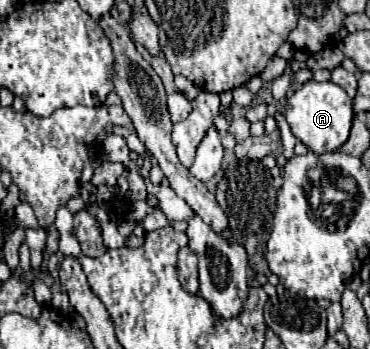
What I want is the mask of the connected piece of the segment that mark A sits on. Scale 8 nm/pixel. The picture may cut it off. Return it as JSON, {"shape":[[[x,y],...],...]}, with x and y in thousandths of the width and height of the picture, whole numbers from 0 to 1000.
{"shape":[[[832,232],[778,278],[768,335],[773,335],[795,393],[811,398],[843,438],[854,438],[854,444],[903,438],[935,410],[935,398],[946,387],[946,364],[951,364],[951,341],[957,341],[951,284],[935,272],[935,261],[924,249],[903,244],[897,232],[881,232],[881,238]]]}

